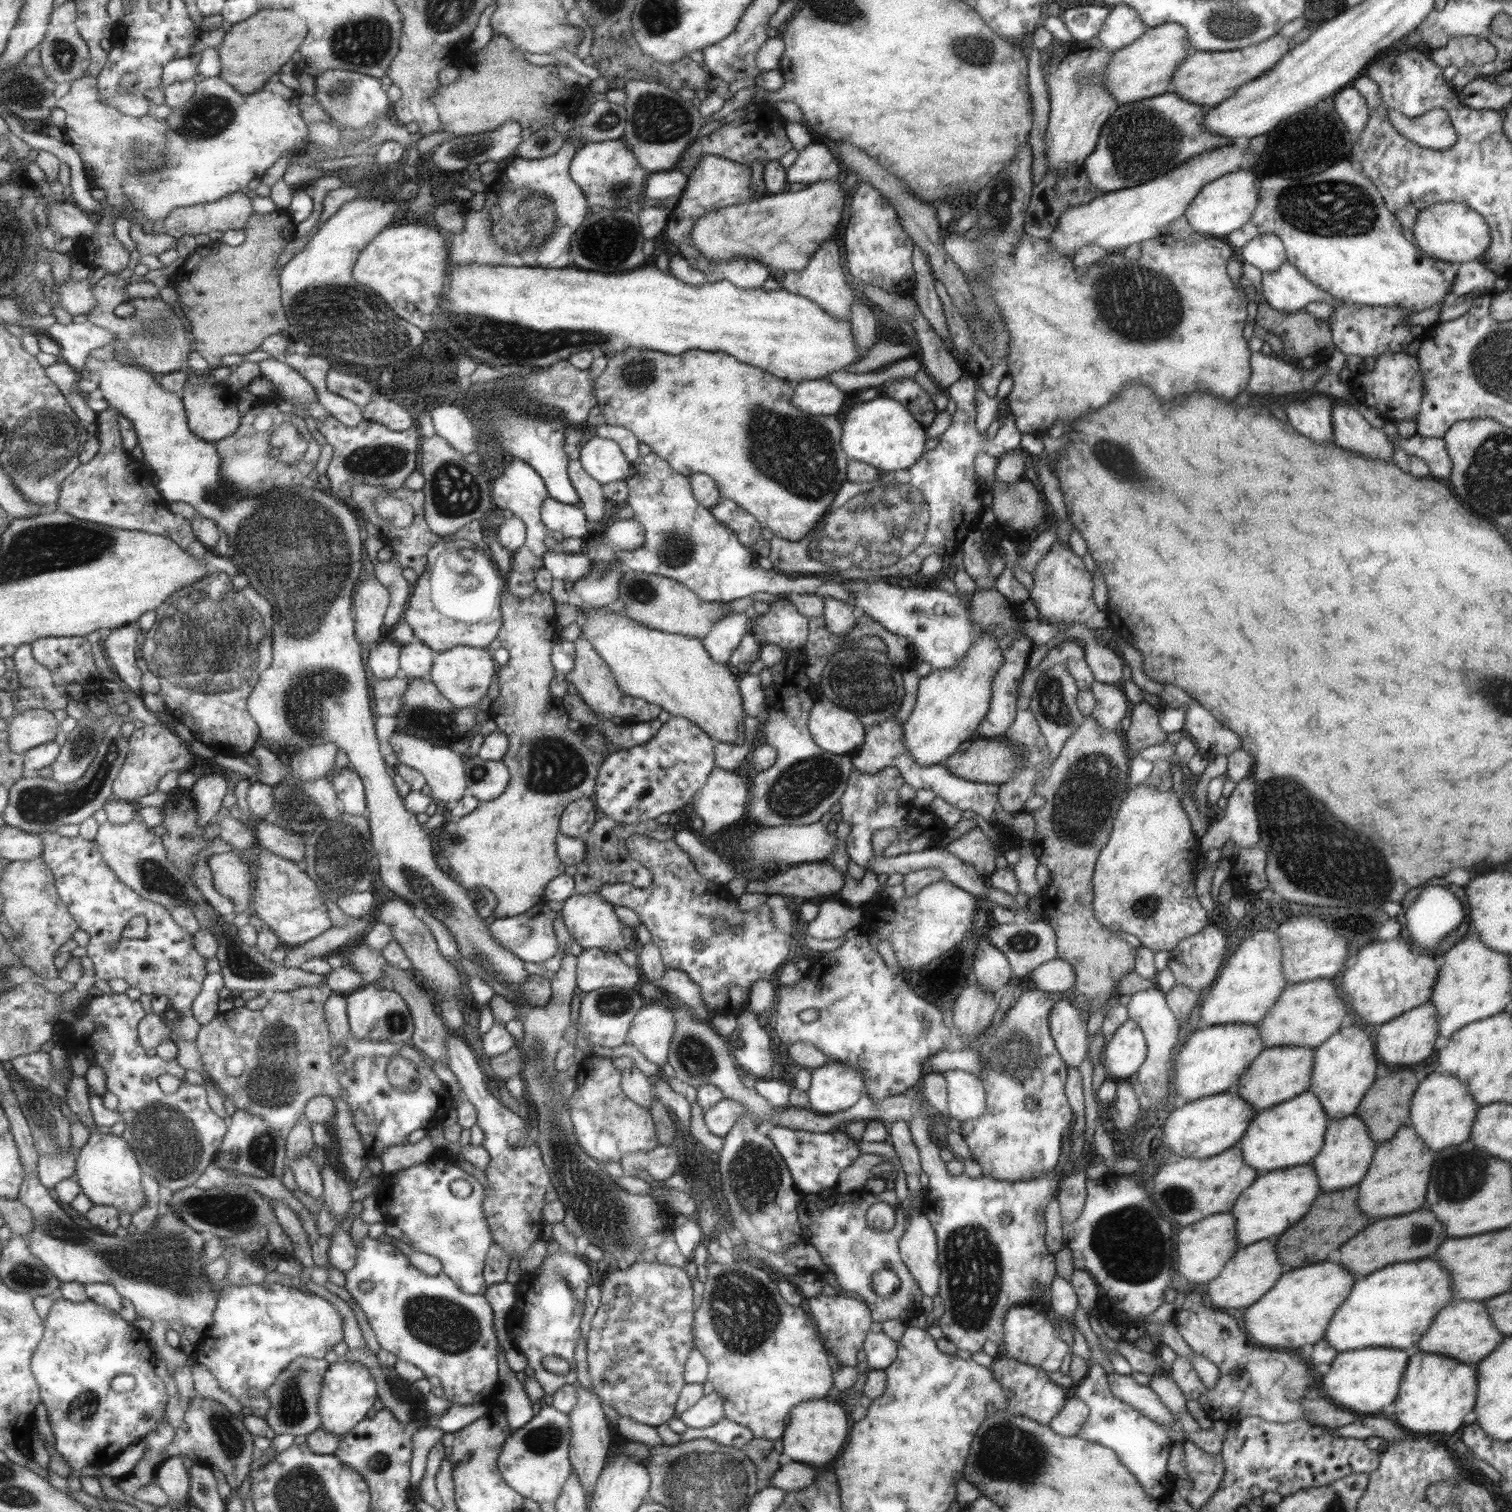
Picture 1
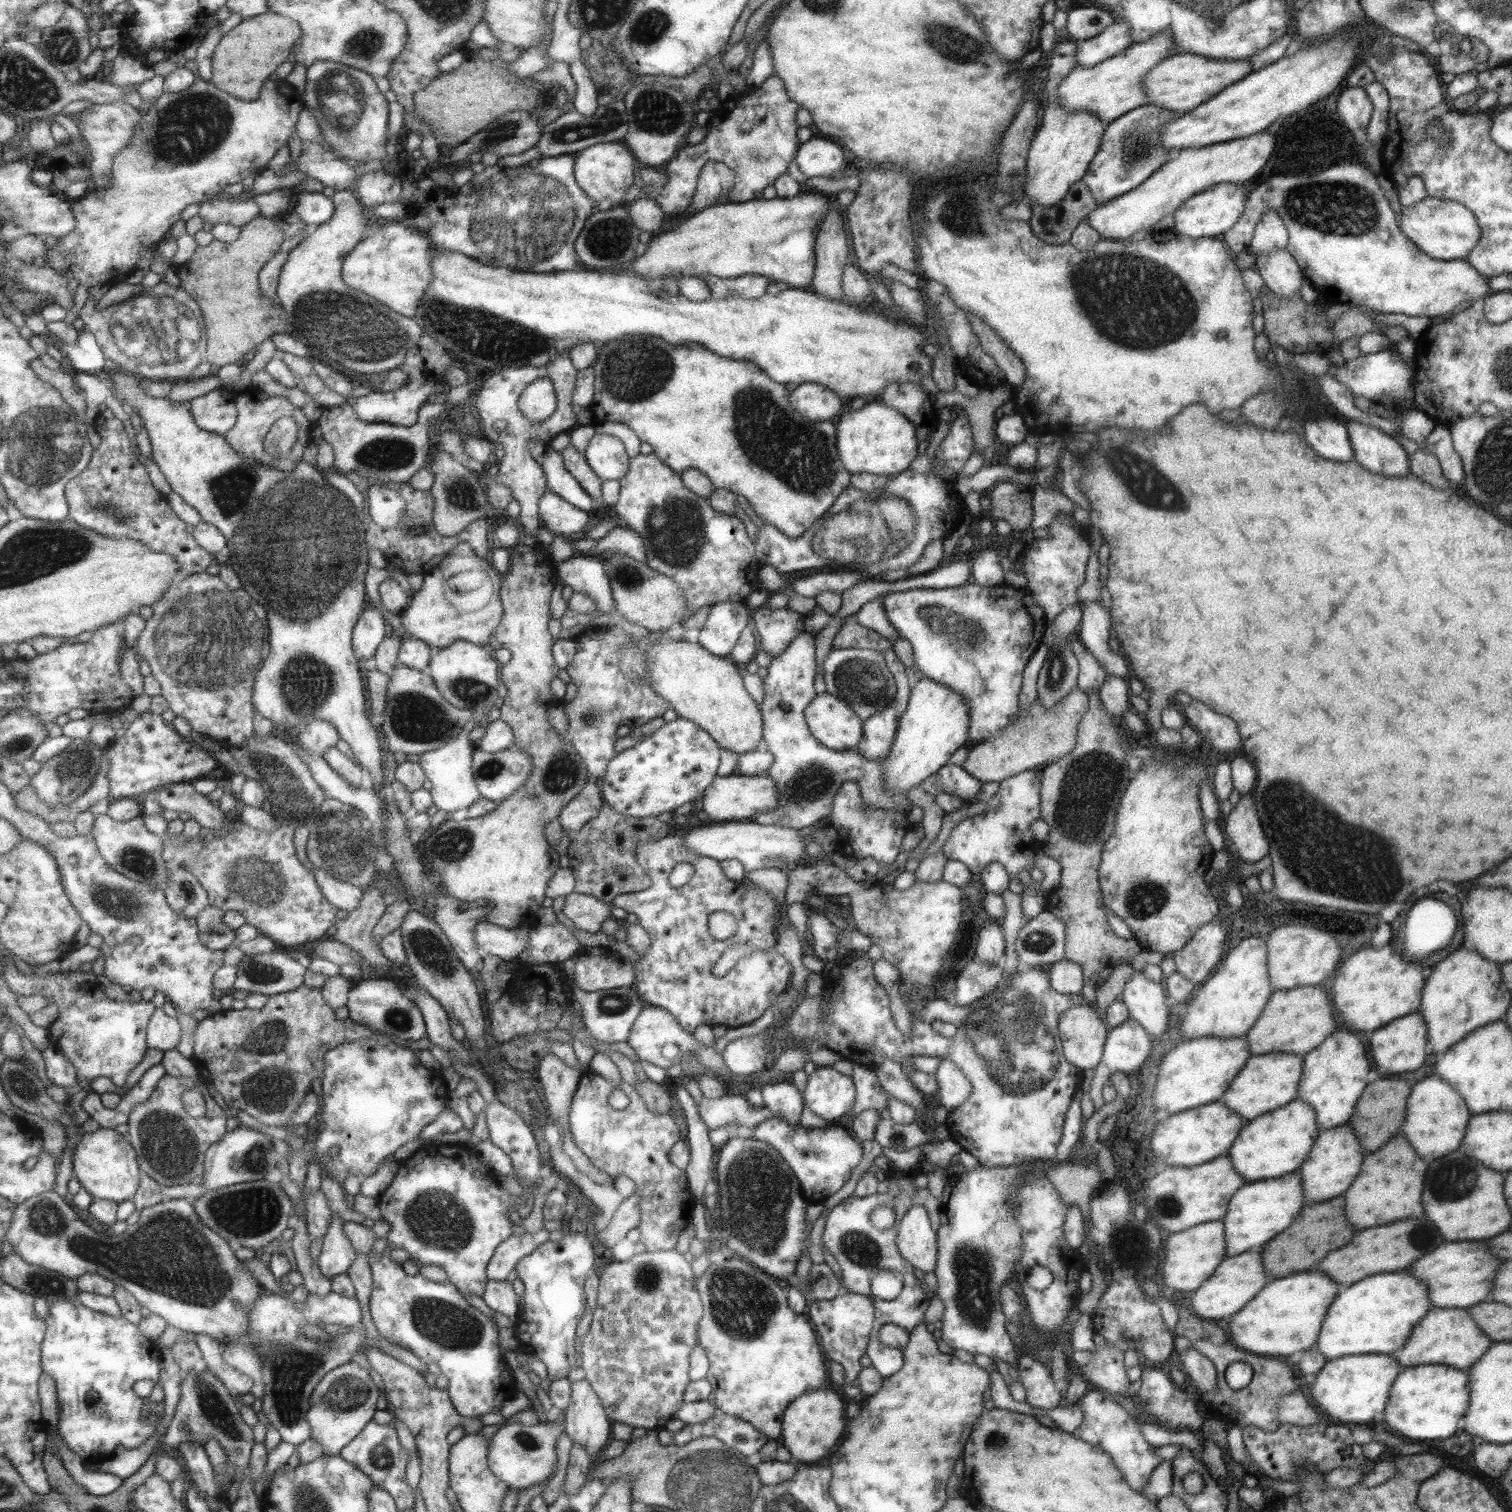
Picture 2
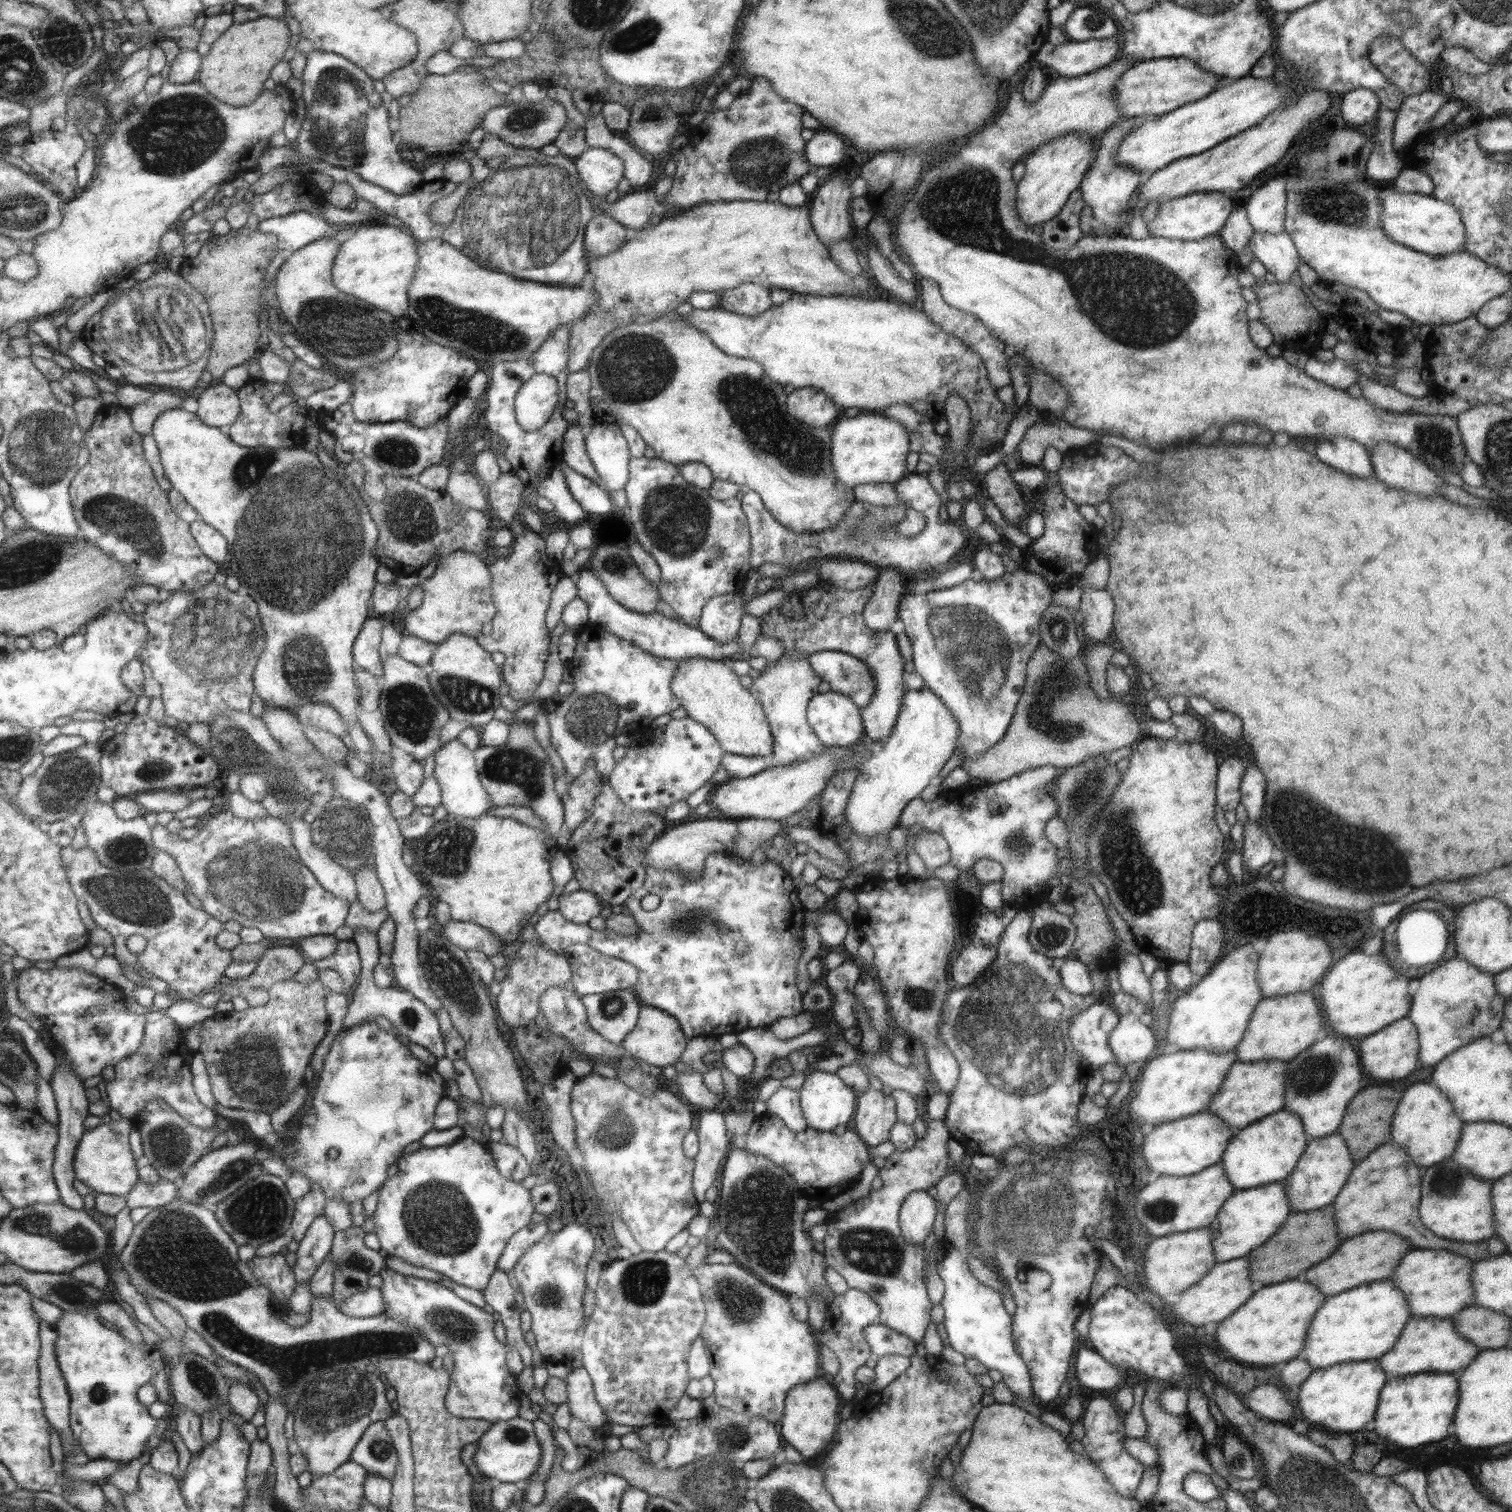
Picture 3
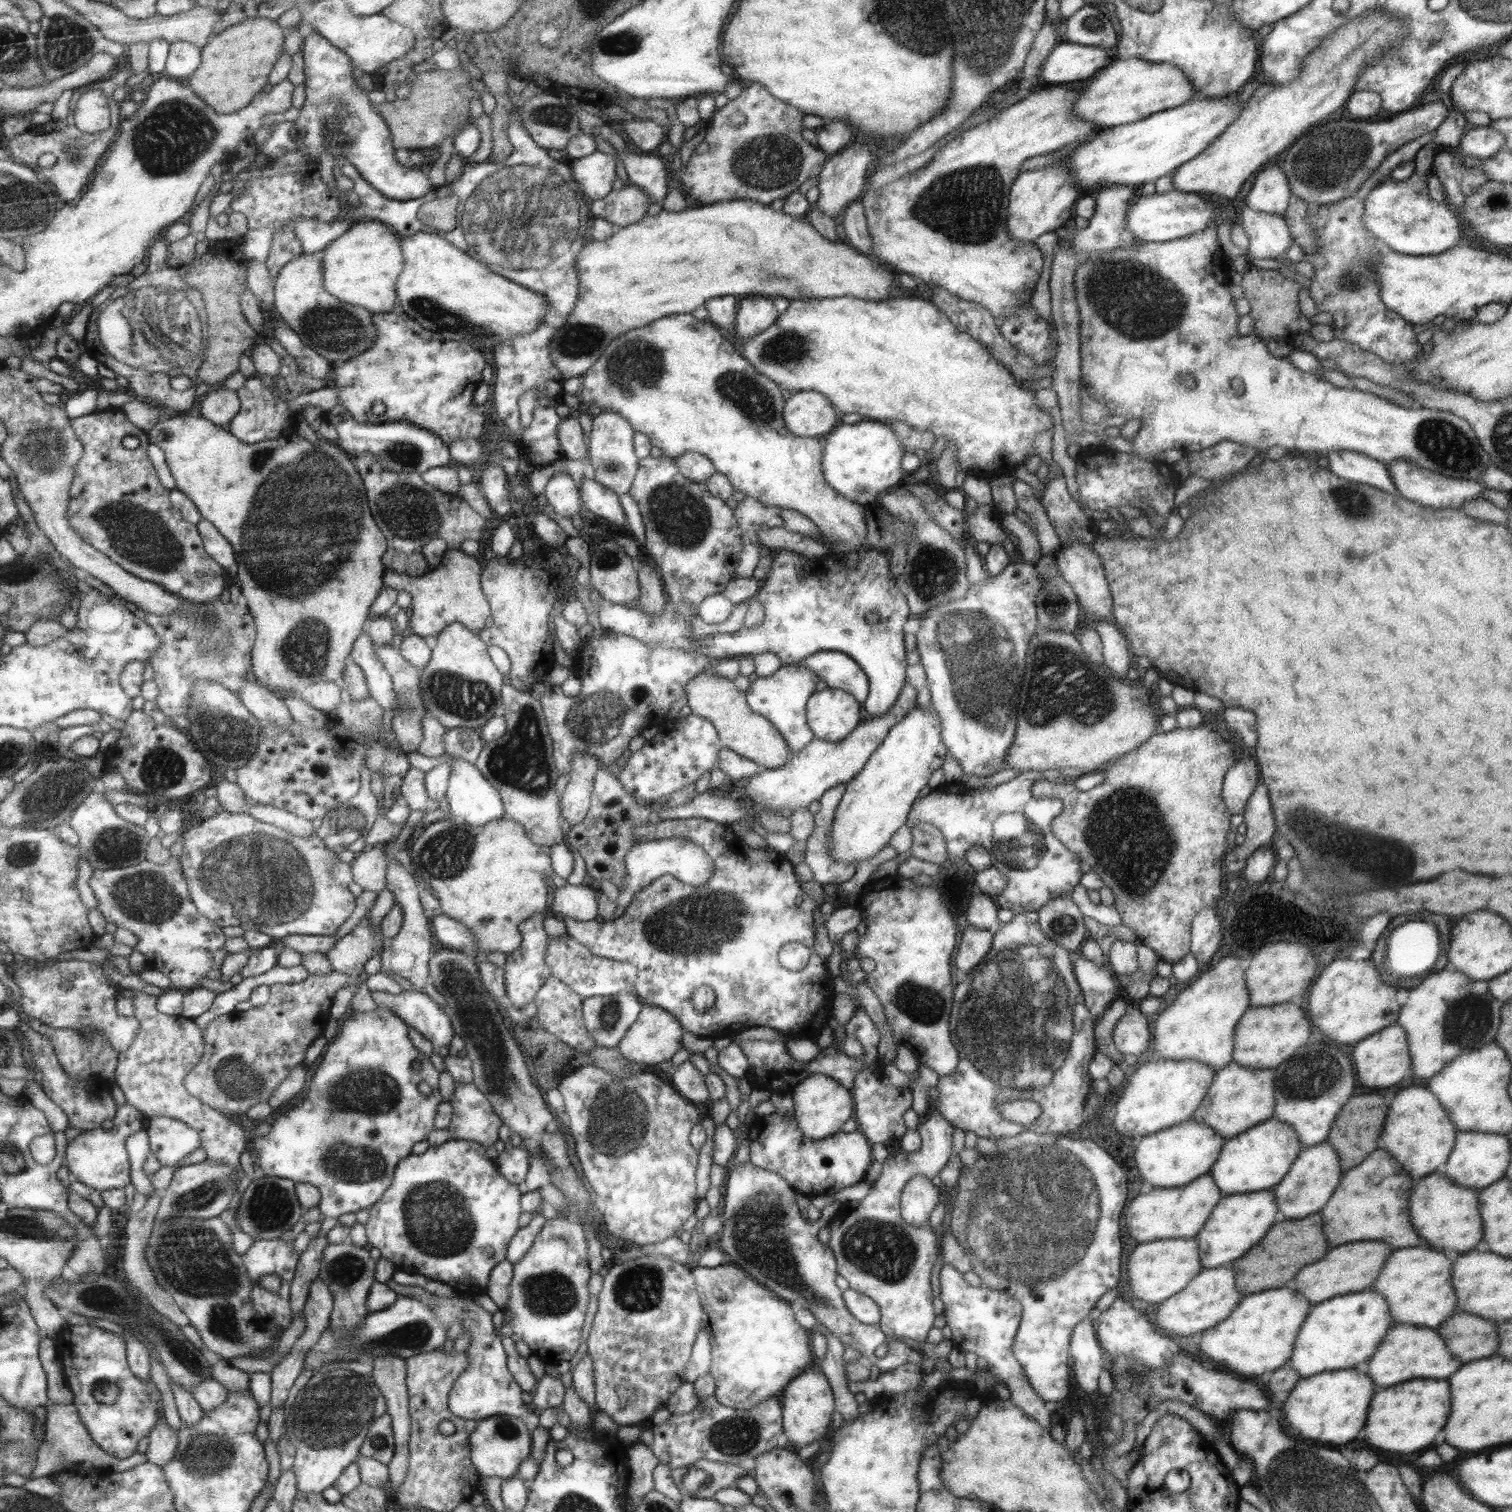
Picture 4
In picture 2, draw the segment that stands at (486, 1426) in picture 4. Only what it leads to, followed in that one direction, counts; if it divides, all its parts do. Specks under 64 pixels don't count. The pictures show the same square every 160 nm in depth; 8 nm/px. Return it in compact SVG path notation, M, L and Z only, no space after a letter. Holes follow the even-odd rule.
M539 1421L532 1425L519 1424L518 1422L501 1425L489 1441L487 1453L489 1470L508 1488L513 1488L516 1491L551 1479L555 1473L555 1463L557 1462L555 1444L563 1431L564 1428L555 1424L555 1421L552 1423Z

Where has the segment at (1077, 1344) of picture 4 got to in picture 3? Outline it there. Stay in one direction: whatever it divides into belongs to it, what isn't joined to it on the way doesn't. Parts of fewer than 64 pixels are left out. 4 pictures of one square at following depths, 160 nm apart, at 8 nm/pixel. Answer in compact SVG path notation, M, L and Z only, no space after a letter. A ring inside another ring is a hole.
M1088 1344L1078 1346L1074 1361L1074 1376L1086 1388L1109 1391L1121 1380L1117 1367L1099 1356Z

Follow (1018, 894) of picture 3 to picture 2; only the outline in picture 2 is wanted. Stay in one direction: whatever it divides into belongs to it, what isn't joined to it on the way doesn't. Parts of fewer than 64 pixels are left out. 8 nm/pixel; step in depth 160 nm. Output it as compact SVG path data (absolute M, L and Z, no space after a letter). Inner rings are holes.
M801 632L790 644L777 656L772 657L766 668L766 677L762 679L763 700L759 706L762 721L762 738L767 750L772 754L773 762L767 770L767 775L774 782L776 788L776 805L767 812L755 813L750 819L757 824L779 825L792 829L805 828L816 824L827 817L832 807L833 797L845 781L855 781L860 786L860 794L864 804L875 809L885 809L906 815L911 810L911 803L897 791L888 793L884 784L883 769L877 760L863 758L856 749L832 751L830 748L817 742L817 739L809 732L804 718L804 711L816 697L813 689L813 676L815 676L814 637L811 634ZM1039 768L1009 776L999 784L999 807L959 821L952 828L941 852L947 859L962 862L972 874L980 873L990 862L999 863L1011 879L1014 876L1017 878L1021 868L1031 870L1032 858L1043 847L1044 842L1033 838L1028 829L1035 819L1039 819Z

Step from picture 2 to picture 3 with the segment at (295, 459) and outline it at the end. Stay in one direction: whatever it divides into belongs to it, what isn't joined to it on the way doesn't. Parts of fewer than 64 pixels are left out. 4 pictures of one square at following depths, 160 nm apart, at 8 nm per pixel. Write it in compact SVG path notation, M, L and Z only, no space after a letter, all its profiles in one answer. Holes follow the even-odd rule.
M263 378L251 380L247 386L239 390L242 399L242 413L227 430L233 442L246 447L268 446L269 448L295 448L305 446L306 418L309 410L301 401L292 402L278 411L271 410L271 402L275 396L290 392L286 383L267 382Z

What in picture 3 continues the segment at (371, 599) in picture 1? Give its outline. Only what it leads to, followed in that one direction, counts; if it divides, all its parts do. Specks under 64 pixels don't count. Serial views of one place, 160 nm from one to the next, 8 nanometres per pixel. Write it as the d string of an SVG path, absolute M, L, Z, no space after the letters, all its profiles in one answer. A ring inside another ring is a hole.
M373 614L363 625L361 635L354 647L354 659L357 665L380 678L383 674L384 661L380 654L383 625L380 616Z

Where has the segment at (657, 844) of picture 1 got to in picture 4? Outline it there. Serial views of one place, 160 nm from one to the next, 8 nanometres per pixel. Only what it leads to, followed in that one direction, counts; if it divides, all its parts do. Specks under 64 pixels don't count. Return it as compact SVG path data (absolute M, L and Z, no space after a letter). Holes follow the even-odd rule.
M688 818L688 819L665 819L662 821L649 822L647 824L640 824L634 828L634 839L636 842L650 841L653 839L662 839L667 837L685 837L692 840L697 846L700 846L712 860L714 871L708 878L705 884L699 886L689 886L683 884L671 875L657 876L647 886L636 892L636 895L632 896L631 902L624 909L624 913L617 918L613 918L610 921L603 921L597 923L594 919L590 921L576 921L567 917L558 916L557 919L563 921L565 924L565 932L576 940L586 946L591 954L598 957L608 958L611 960L618 960L619 962L628 962L634 964L637 969L636 981L633 983L633 992L638 996L641 1004L649 1004L657 1006L665 1012L672 1014L677 1022L691 1034L695 1034L699 1037L728 1037L733 1038L733 1035L738 1034L740 1030L749 1028L750 1026L768 1026L775 1030L784 1032L788 1039L791 1038L807 1038L813 1040L813 1034L819 1029L825 1026L826 1021L831 1017L831 978L834 975L834 970L827 966L825 959L821 959L816 953L811 953L808 958L807 964L797 972L791 972L783 968L778 961L778 950L782 944L786 942L798 942L807 946L807 948L813 949L813 940L815 940L813 934L813 917L811 912L813 909L821 904L823 901L827 901L828 897L820 896L820 898L812 898L802 891L800 883L797 881L793 872L793 865L787 858L786 854L779 853L771 848L759 848L754 850L749 848L747 844L743 843L740 837L735 836L735 833L730 829L728 824L719 824L717 822L705 820L703 818ZM698 986L708 986L713 993L713 1004L706 1008L704 1011L698 1011L692 1003L692 994Z

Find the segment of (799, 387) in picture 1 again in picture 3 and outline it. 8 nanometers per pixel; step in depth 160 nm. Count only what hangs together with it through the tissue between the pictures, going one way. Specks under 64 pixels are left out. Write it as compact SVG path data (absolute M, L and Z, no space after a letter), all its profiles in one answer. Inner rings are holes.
M813 387L793 390L787 396L787 412L803 424L825 428L837 420L837 406Z

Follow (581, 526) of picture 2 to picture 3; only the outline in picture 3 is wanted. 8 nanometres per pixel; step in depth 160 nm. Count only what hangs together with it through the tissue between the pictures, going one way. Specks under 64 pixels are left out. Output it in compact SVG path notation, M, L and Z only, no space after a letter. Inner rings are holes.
M554 467L535 491L539 496L543 496L553 504L552 511L555 518L559 518L559 522L562 521L573 525L585 518L586 512L581 508L580 504L573 500L565 484L564 476L559 472L558 468Z

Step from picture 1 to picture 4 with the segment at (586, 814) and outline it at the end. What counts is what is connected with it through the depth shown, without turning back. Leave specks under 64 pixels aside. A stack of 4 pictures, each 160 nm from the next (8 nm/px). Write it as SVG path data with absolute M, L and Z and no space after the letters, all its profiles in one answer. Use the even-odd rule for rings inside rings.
M579 752L571 759L569 779L561 793L560 813L570 826L586 815L592 795L593 779L601 765L592 754Z

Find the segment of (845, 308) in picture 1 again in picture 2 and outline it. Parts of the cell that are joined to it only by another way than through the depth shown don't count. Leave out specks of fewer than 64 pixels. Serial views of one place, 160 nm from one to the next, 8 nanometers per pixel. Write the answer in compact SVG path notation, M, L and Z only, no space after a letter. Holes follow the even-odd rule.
M832 203L819 225L814 242L815 264L810 286L807 286L807 290L833 301L843 296L841 277L849 254L841 215L841 209Z

